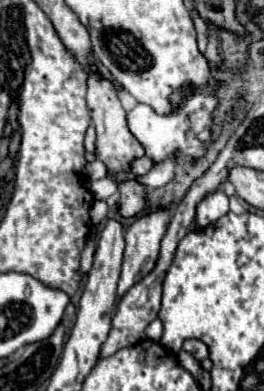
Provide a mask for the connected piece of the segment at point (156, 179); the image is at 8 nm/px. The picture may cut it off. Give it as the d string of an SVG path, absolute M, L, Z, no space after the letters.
M169 158L161 164L155 164L145 176L137 176L135 180L145 188L161 188L173 178L173 170L175 170L175 160Z

